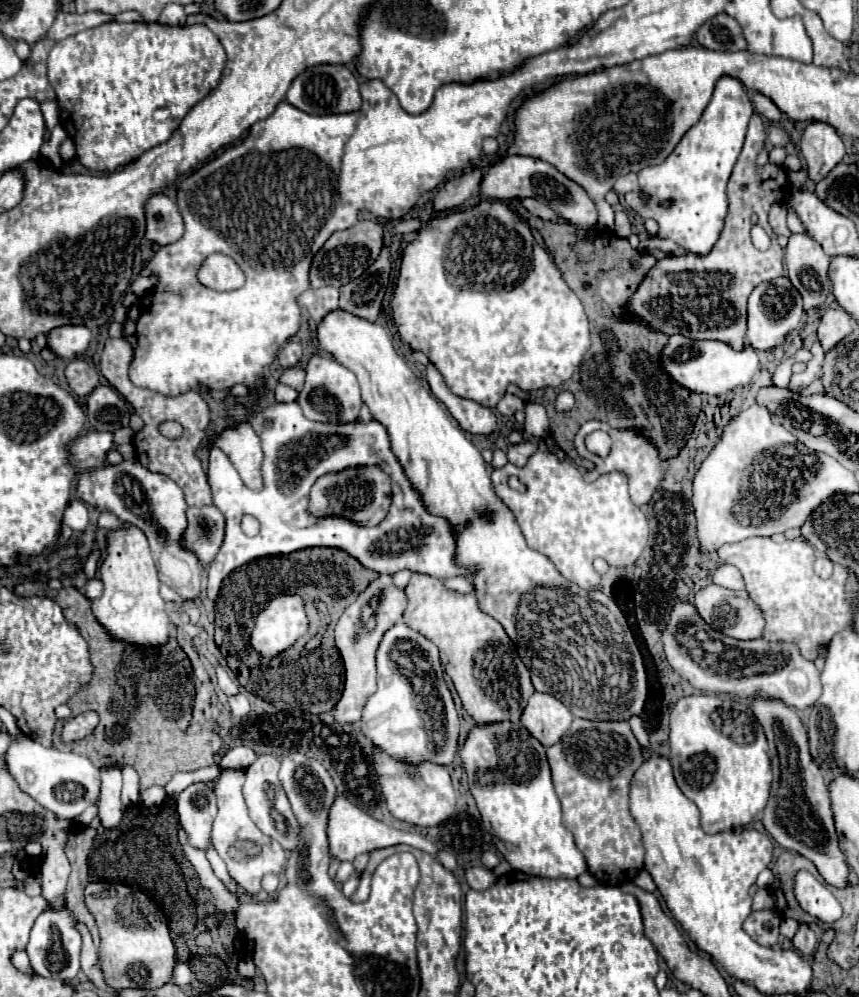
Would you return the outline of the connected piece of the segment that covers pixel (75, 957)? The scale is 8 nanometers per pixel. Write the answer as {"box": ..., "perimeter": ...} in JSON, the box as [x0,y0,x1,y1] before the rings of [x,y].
{"box":[25,909,81,981],"perimeter":[[[49,909],[43,915],[39,915],[39,919],[35,921],[35,925],[31,929],[29,943],[25,947],[29,961],[31,961],[31,969],[35,975],[49,977],[49,979],[61,979],[61,981],[71,981],[77,977],[81,935],[77,933],[77,929],[73,929],[73,921],[75,919],[69,913],[69,909],[65,909],[65,911]]]}

